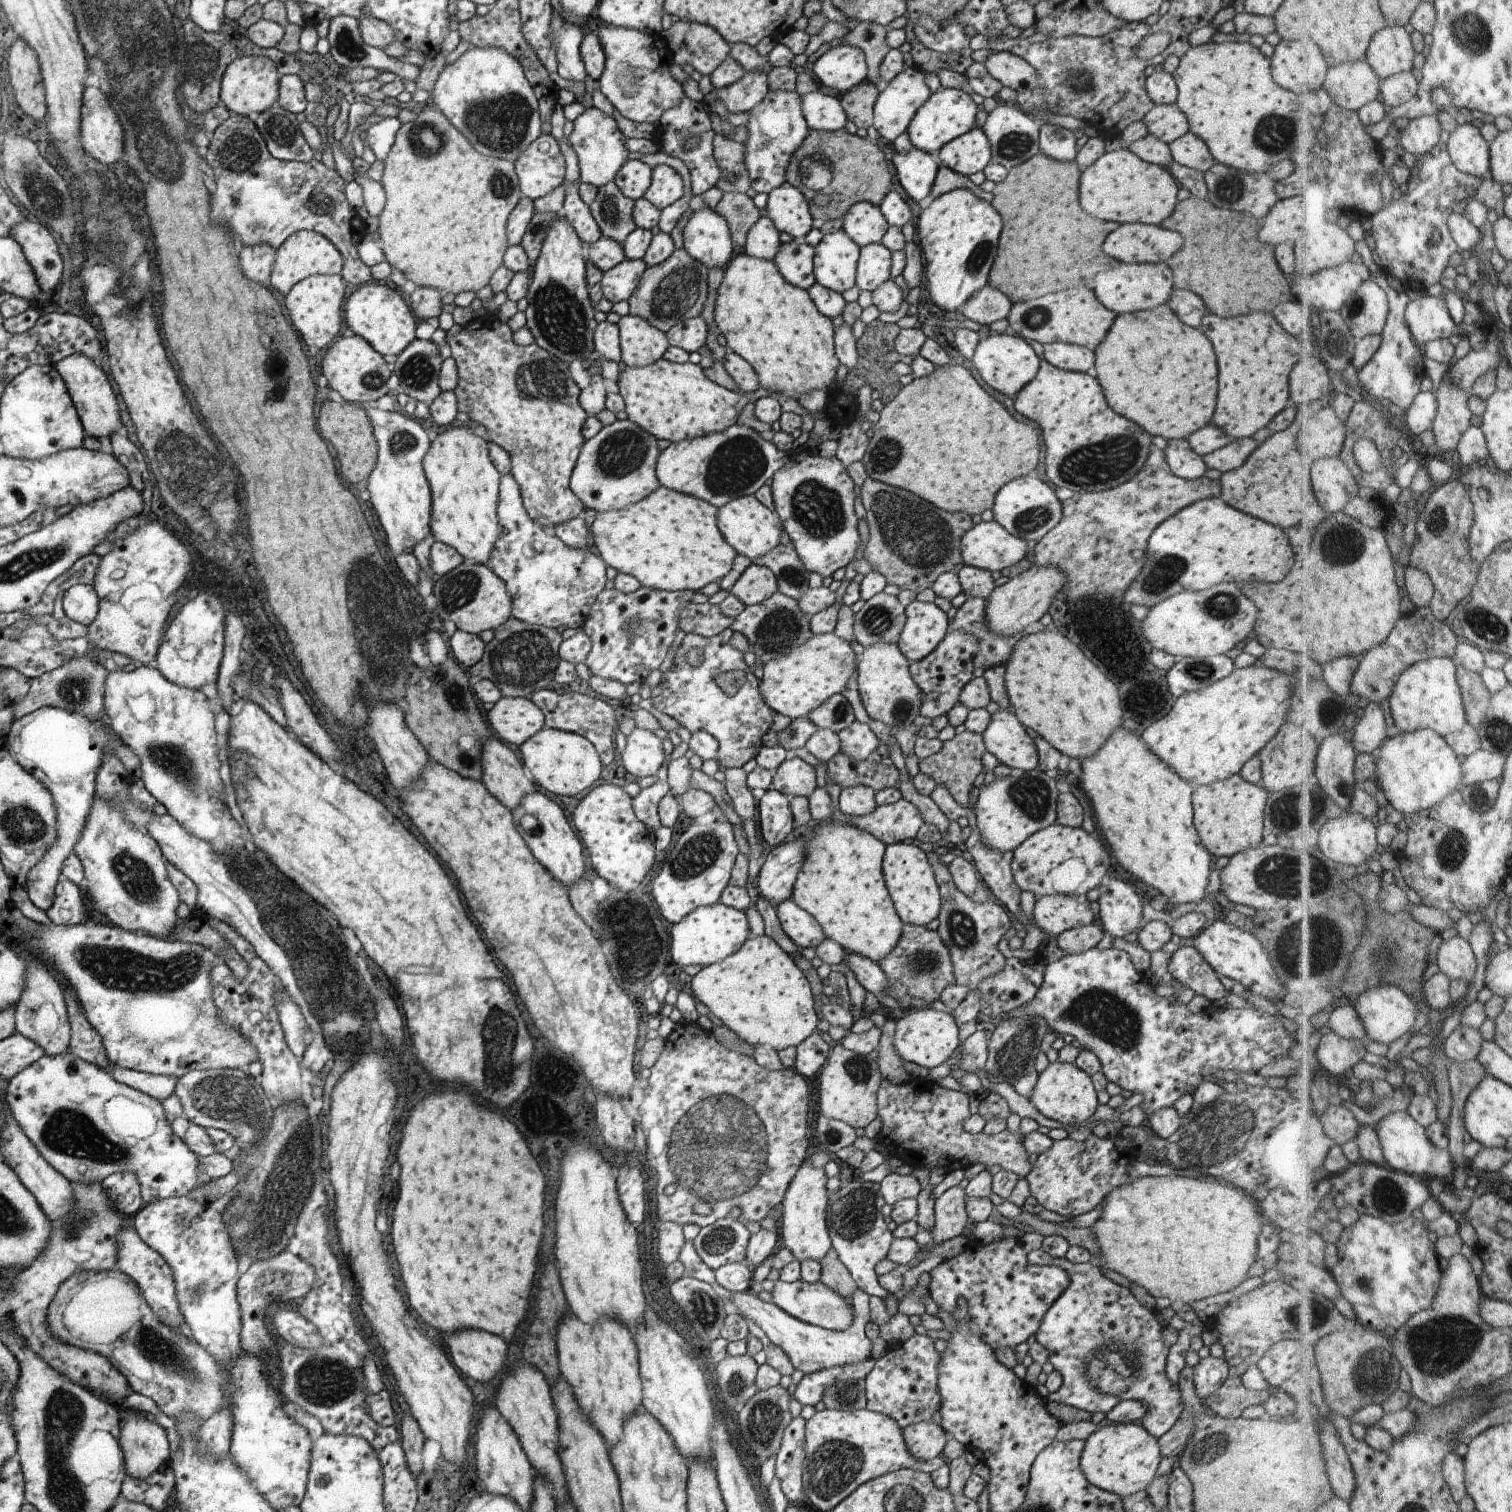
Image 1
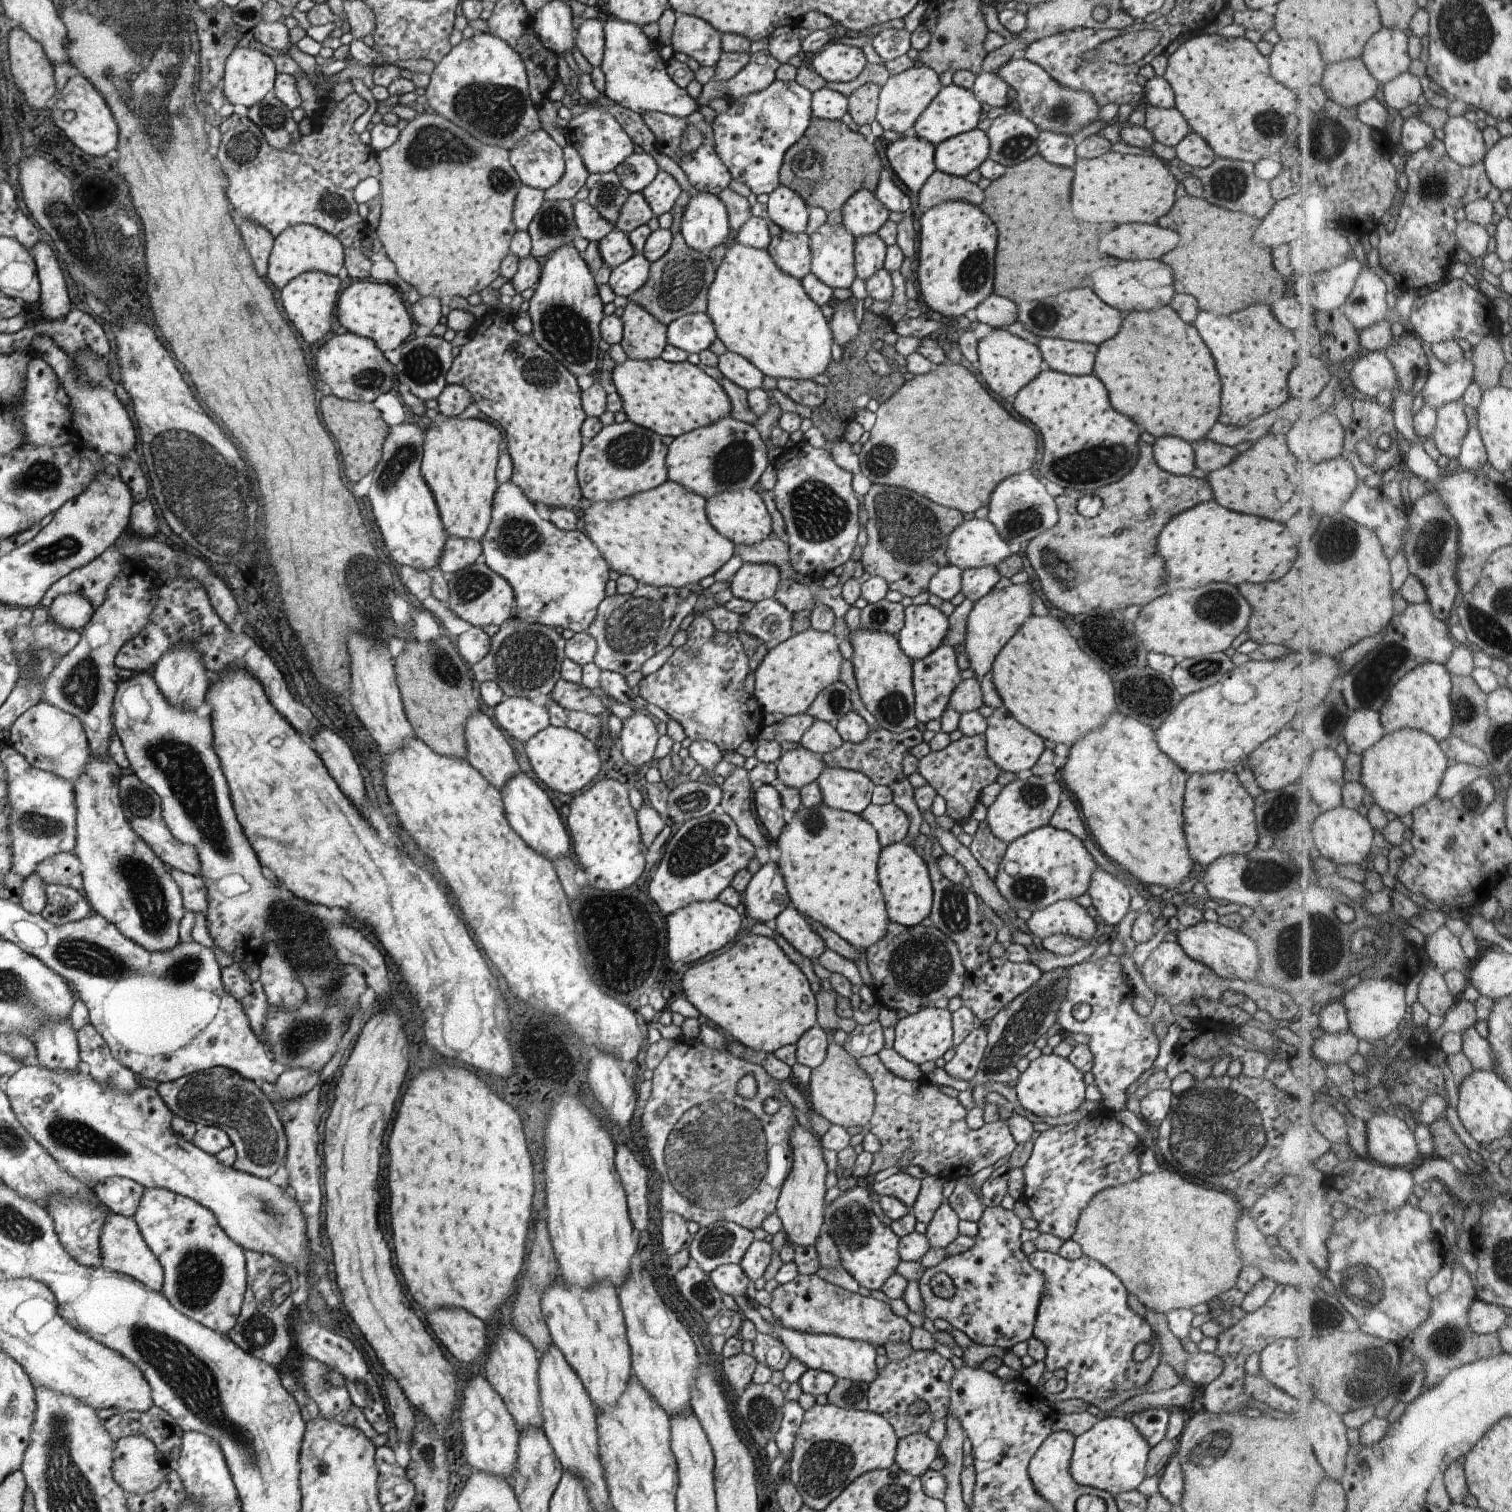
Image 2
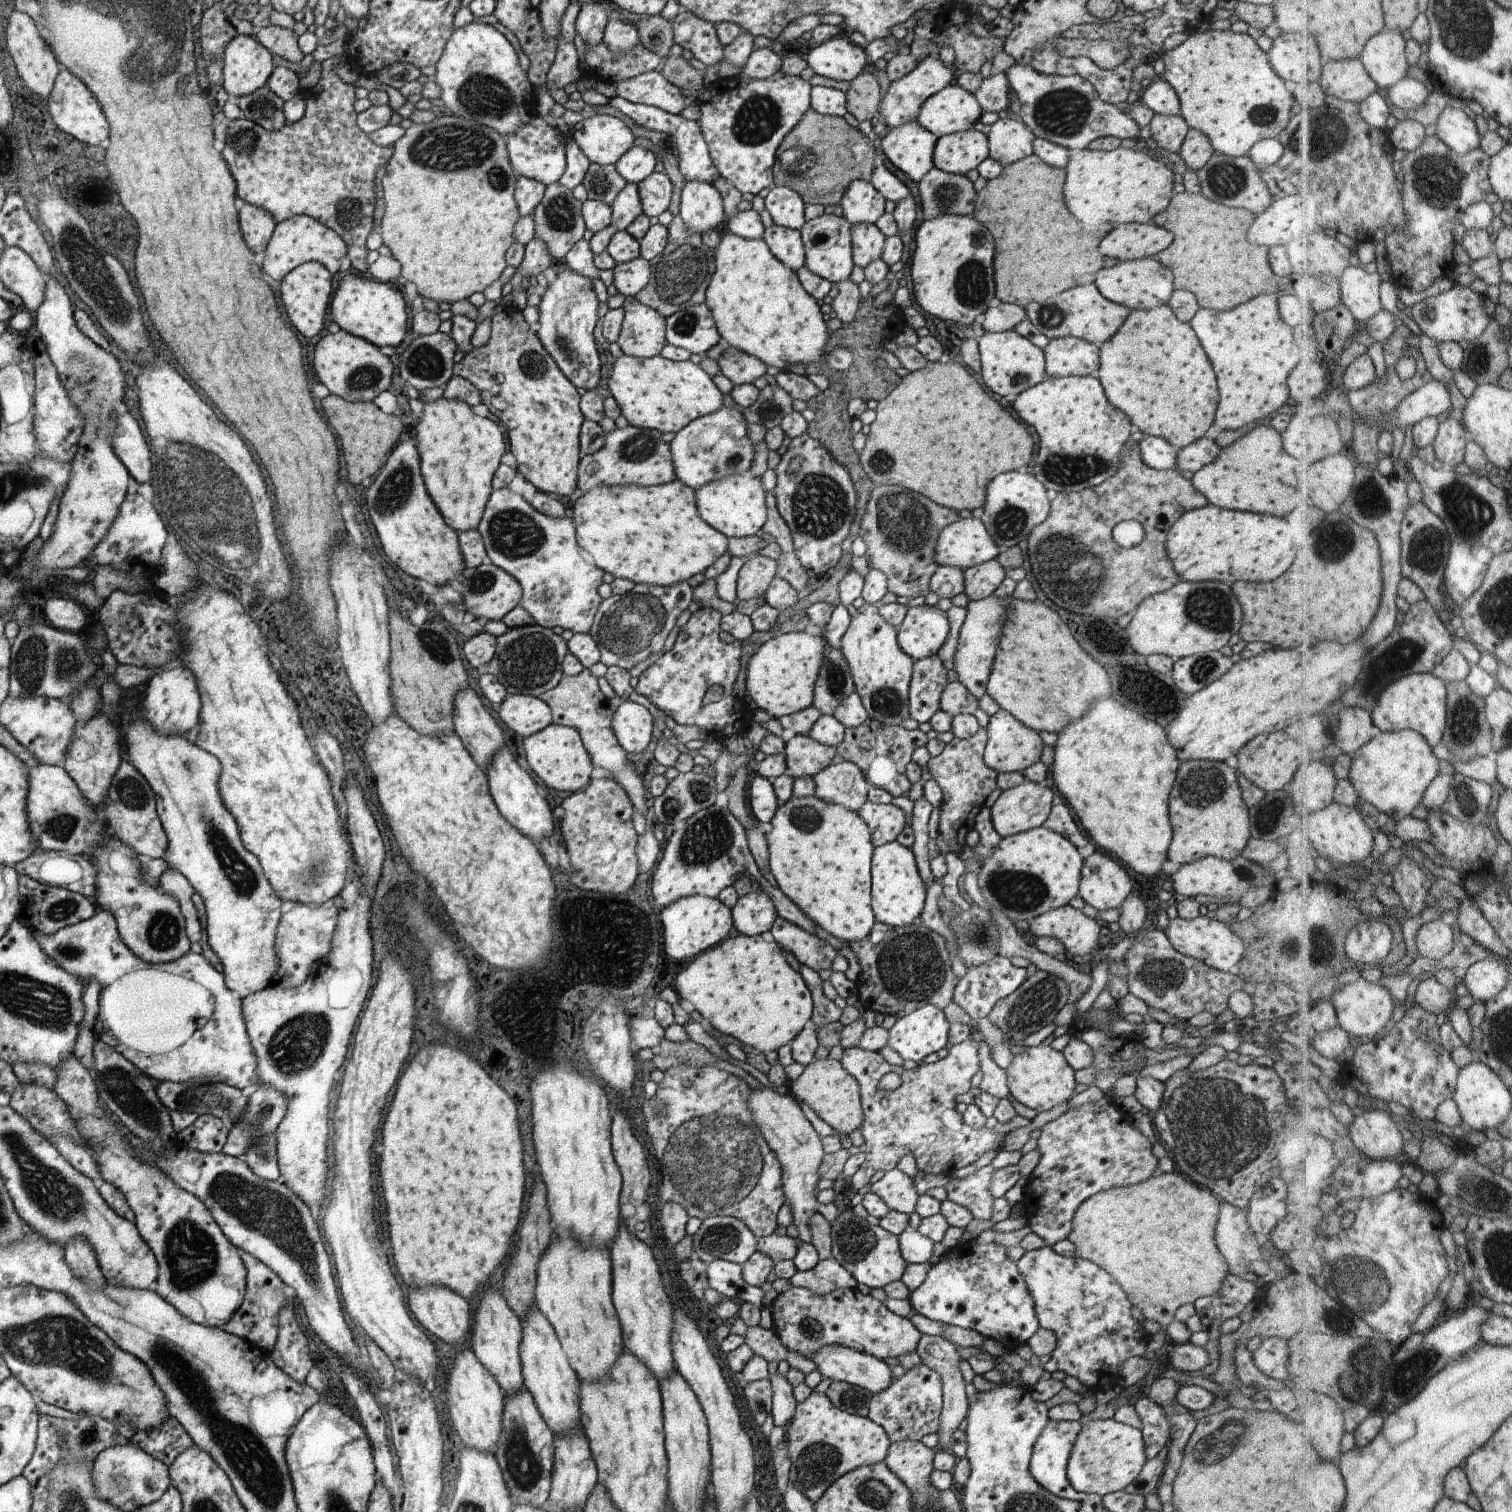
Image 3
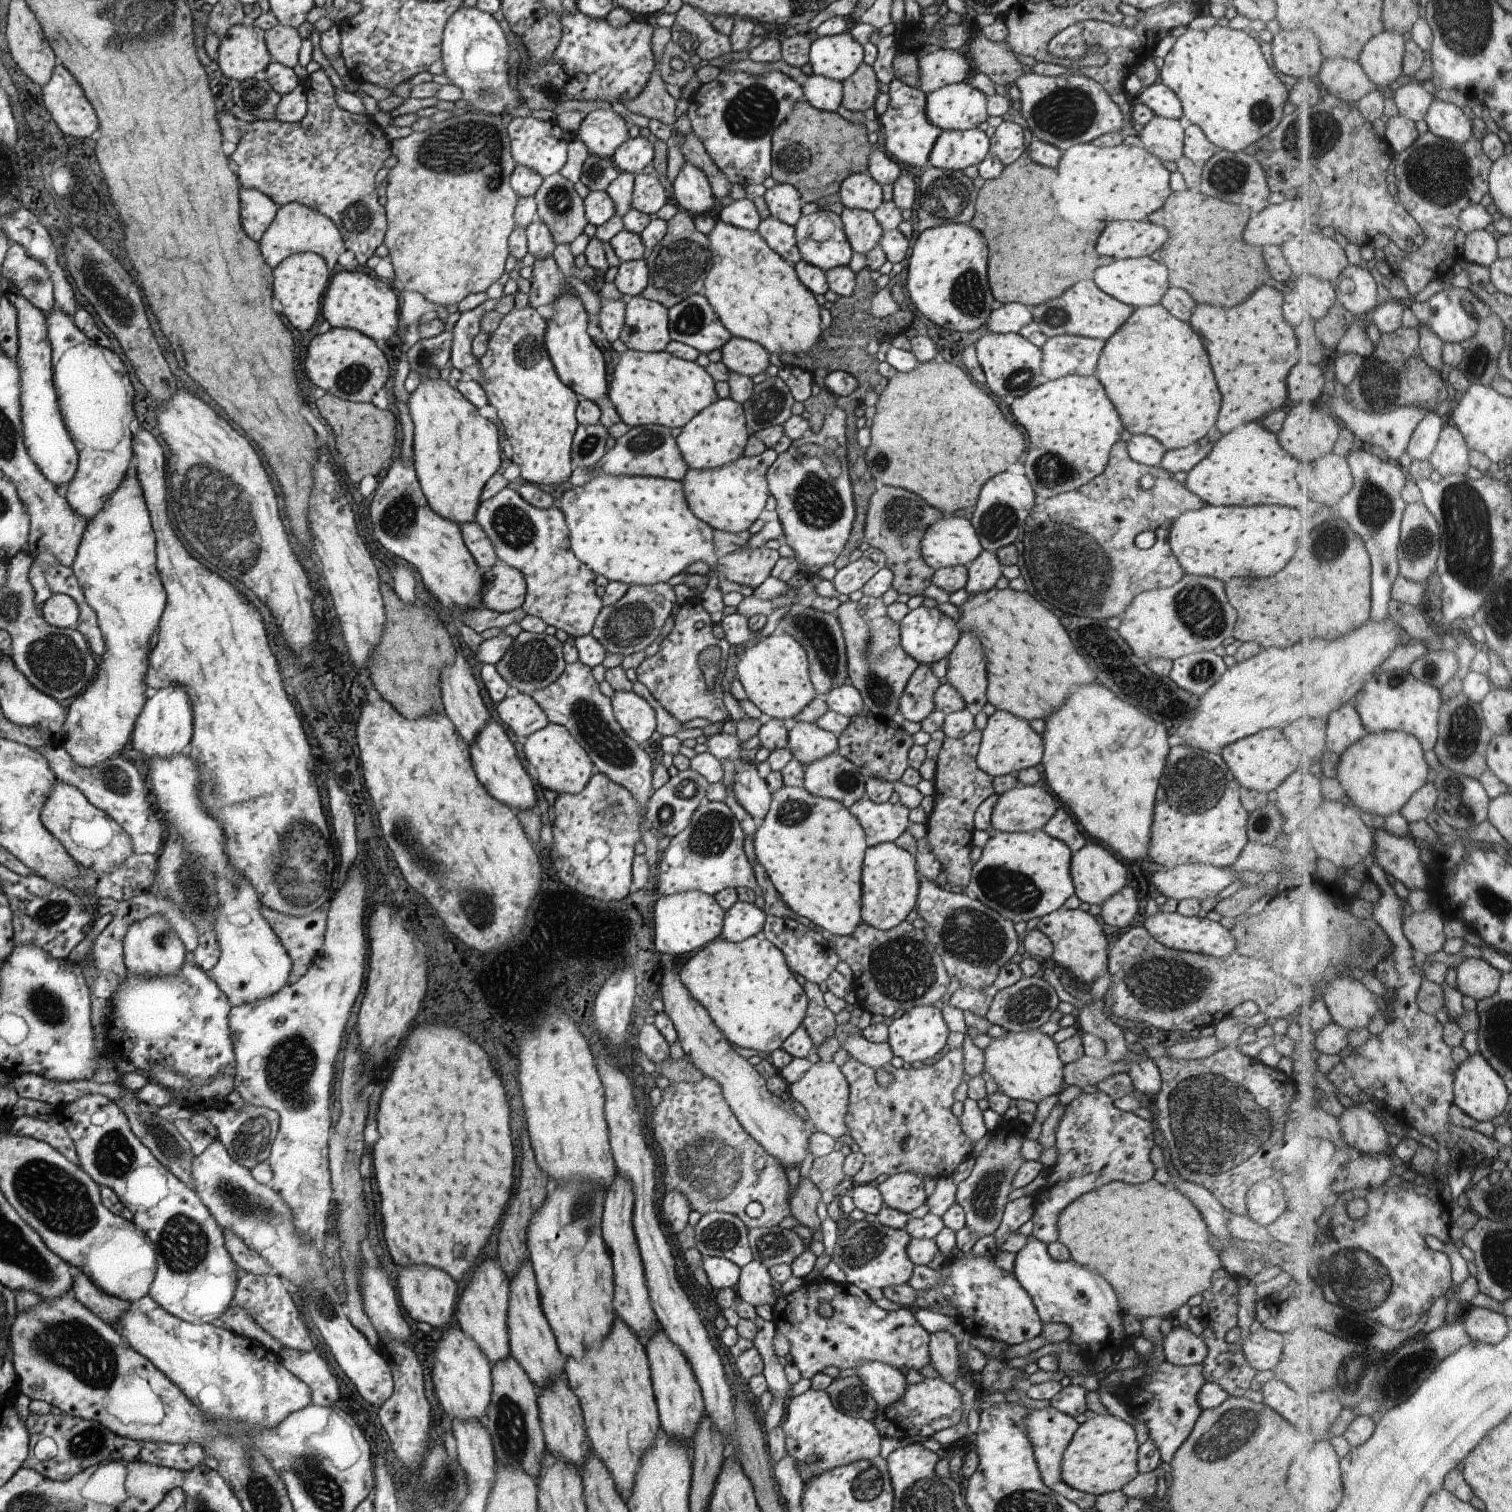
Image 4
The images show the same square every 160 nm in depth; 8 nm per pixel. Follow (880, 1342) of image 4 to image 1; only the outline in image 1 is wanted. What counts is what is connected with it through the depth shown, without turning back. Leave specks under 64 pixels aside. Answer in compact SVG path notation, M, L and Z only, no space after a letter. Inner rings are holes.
M778 1279L772 1290L773 1301L784 1312L802 1322L820 1326L831 1331L845 1331L850 1328L855 1316L855 1304L849 1303L843 1296L834 1292L821 1280L809 1283L802 1279L787 1283Z

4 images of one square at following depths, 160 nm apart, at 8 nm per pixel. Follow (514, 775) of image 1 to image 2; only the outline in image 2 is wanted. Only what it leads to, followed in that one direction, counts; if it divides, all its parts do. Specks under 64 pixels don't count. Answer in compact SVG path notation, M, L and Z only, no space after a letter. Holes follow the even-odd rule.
M476 711L465 720L465 743L467 755L465 758L484 778L498 790L504 783L519 770L518 762L514 757L514 750L504 737L501 728L494 723L484 712Z

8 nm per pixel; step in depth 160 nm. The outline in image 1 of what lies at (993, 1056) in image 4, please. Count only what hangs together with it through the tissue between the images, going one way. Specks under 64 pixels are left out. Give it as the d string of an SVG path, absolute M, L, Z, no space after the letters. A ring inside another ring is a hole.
M1058 1060L1049 1063L1047 1068L1039 1073L1029 1100L1038 1112L1062 1124L1080 1124L1091 1118L1098 1106L1096 1090L1090 1075L1074 1063L1063 1063Z

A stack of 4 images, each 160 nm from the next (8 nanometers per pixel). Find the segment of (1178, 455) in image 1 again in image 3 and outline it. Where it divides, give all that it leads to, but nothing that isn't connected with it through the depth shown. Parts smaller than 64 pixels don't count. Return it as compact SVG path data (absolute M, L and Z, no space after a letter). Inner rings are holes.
M1146 436L1138 443L1142 461L1150 468L1160 470L1176 469L1178 448L1161 437Z

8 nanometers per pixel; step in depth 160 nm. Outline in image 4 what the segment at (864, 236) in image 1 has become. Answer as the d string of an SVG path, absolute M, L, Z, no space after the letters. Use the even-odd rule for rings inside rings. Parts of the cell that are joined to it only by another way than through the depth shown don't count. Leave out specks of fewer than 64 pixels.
M869 171L847 176L841 184L839 195L842 204L849 209L874 212L882 203L882 185Z

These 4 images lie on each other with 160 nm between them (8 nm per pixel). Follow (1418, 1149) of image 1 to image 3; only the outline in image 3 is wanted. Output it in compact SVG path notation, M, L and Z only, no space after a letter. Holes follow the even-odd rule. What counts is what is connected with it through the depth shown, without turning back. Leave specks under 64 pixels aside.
M1368 1110L1349 1128L1355 1145L1371 1158L1404 1159L1404 1146L1408 1140L1390 1112Z

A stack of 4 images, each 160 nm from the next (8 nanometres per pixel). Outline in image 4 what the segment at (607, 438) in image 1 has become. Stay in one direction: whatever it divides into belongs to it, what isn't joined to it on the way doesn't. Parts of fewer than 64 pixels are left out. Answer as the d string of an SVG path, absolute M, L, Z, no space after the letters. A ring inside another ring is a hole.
M640 425L632 427L622 437L616 439L614 447L605 452L605 455L593 466L600 466L598 472L591 472L592 467L575 468L568 477L572 486L582 486L598 475L628 475L641 477L660 477L675 481L682 481L689 469L688 463L684 460L677 442L670 433L671 428L657 425Z

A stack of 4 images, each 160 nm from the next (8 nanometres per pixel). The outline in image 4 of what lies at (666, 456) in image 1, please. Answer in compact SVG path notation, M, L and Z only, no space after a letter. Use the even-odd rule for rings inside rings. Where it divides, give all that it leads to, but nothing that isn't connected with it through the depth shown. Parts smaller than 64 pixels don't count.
M732 397L716 399L703 408L675 438L678 448L688 463L689 469L710 469L734 462L744 455L744 447L750 435L747 427L743 405Z

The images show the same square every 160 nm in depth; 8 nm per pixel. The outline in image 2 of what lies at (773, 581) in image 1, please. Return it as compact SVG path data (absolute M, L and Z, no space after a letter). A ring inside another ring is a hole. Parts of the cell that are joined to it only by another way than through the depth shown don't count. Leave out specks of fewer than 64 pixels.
M743 563L740 569L731 577L730 590L736 598L750 600L754 604L775 596L778 583L782 577L779 568L770 563Z

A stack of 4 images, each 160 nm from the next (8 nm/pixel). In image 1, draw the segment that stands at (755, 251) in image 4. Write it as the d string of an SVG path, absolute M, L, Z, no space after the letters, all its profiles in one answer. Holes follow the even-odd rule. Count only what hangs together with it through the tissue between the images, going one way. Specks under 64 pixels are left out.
M735 254L724 268L724 278L718 288L714 306L714 320L726 338L727 349L742 356L757 372L759 384L764 388L797 398L814 389L826 389L835 380L841 362L835 355L834 325L812 302L807 290L790 284L773 260Z

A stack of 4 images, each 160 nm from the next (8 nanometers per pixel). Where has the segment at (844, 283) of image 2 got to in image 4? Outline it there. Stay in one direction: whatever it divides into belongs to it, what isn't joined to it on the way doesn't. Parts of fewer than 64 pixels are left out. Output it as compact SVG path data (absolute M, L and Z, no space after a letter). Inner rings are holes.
M818 209L809 215L802 215L795 224L796 242L802 259L816 265L824 272L834 267L846 266L851 261L853 250L844 232L841 215Z

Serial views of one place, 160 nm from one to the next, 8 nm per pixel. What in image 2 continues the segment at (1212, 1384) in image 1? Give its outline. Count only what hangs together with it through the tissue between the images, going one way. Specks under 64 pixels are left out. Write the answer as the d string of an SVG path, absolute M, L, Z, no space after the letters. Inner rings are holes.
M1203 1351L1189 1354L1185 1365L1185 1375L1190 1378L1194 1384L1202 1386L1213 1383L1223 1371L1223 1362L1219 1356L1214 1353Z

